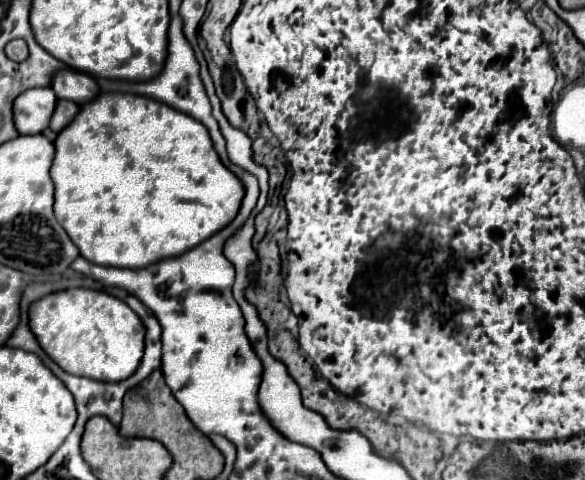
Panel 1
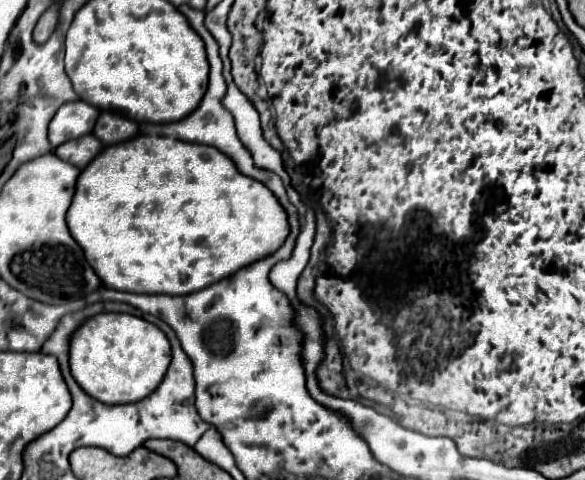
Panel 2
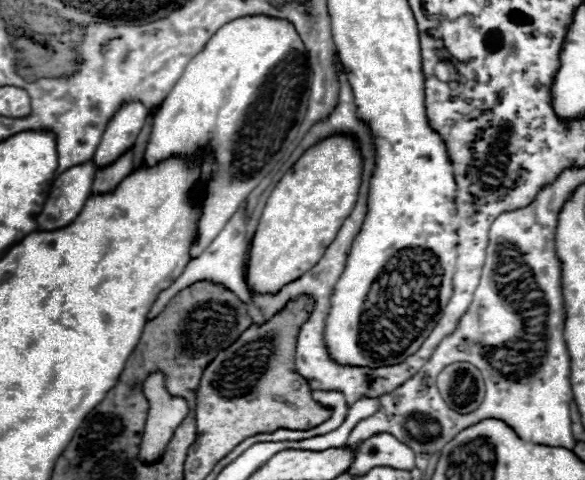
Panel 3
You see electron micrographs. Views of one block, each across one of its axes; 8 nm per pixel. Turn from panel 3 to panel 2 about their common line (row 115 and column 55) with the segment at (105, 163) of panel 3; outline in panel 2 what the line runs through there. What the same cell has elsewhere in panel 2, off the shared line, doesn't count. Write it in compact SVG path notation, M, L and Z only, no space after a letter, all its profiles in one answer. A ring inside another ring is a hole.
M76 100L70 104L62 104L62 108L56 112L56 116L50 122L48 138L52 146L60 146L68 140L76 140L80 136L86 136L94 130L94 124L98 120L100 112L98 108Z

